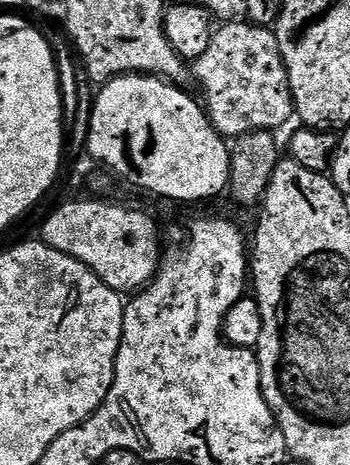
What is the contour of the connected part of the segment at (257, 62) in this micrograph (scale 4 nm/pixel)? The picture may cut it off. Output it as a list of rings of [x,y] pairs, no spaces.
[[[248,20],[232,22],[215,31],[206,52],[194,59],[194,82],[200,85],[204,93],[202,105],[212,121],[212,127],[225,139],[235,140],[255,130],[278,131],[288,121],[293,121],[292,89],[288,86],[286,64],[278,48],[275,33],[267,26],[253,25]]]

